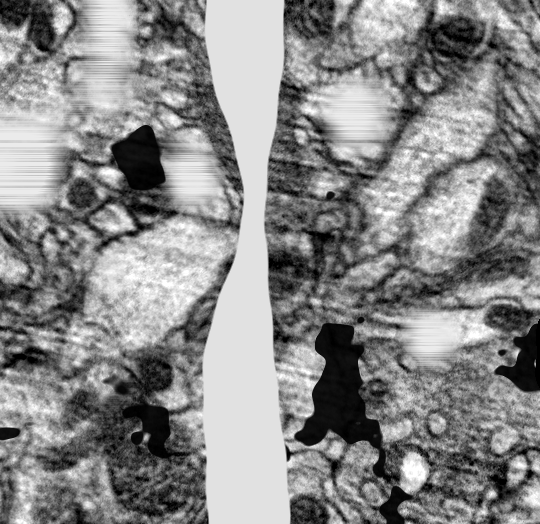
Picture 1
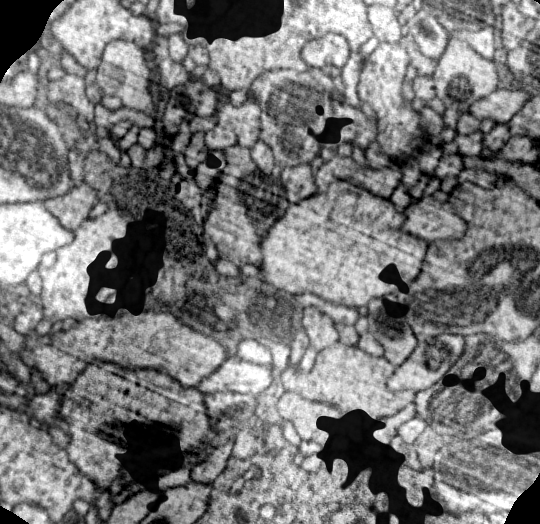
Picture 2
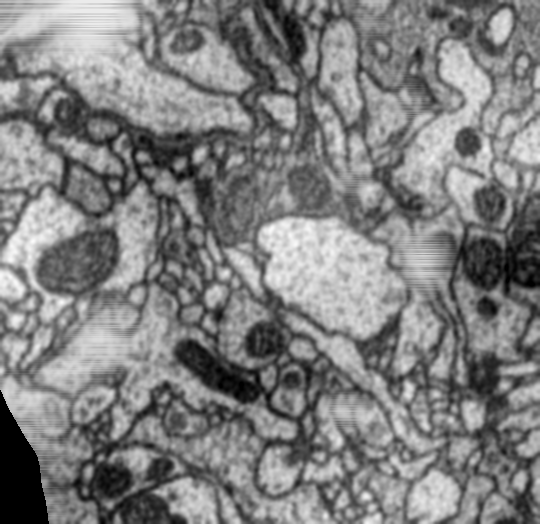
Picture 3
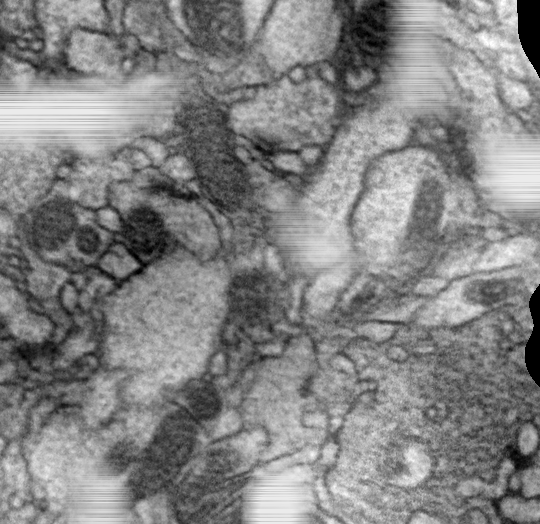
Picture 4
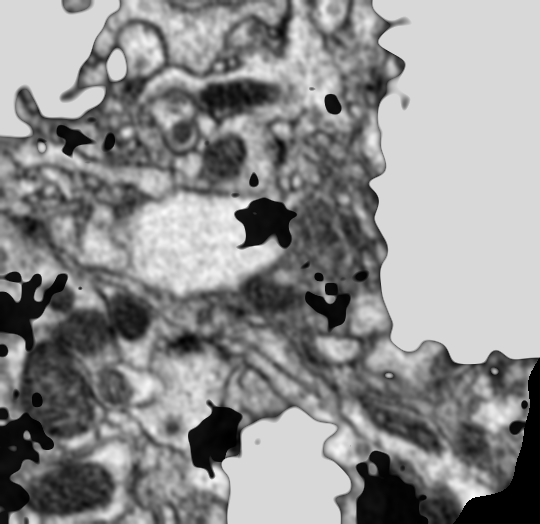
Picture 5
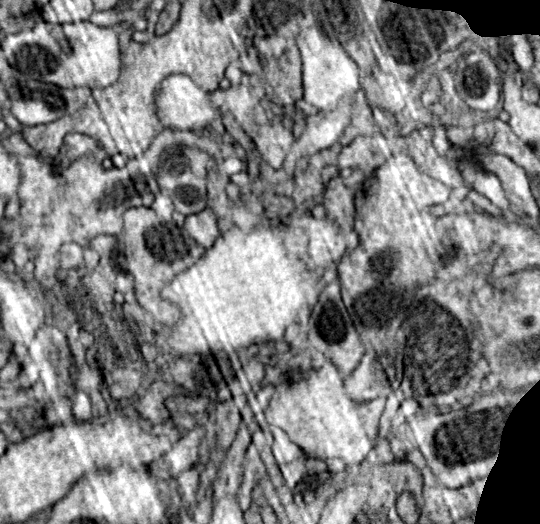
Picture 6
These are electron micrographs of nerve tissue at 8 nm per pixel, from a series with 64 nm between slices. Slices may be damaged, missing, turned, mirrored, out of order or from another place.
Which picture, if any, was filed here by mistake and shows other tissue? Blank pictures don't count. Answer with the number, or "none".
none

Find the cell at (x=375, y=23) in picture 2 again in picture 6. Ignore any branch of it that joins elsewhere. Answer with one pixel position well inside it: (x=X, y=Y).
(x=249, y=65)

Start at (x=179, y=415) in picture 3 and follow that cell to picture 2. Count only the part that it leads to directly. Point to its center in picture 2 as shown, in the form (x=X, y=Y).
(x=199, y=54)

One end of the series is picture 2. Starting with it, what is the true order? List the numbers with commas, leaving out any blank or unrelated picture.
2, 4, 1, 6, 5, 3

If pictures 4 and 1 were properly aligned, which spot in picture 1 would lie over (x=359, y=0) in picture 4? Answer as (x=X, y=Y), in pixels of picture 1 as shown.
(x=439, y=7)

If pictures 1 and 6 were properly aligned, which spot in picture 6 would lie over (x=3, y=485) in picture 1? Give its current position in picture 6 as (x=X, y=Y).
(x=490, y=205)

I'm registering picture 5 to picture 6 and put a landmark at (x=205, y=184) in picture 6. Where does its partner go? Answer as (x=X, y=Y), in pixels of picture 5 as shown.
(x=161, y=133)

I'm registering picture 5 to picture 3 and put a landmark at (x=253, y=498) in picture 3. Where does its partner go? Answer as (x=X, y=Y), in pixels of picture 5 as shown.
(x=147, y=13)

